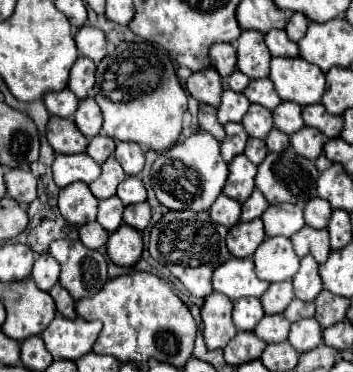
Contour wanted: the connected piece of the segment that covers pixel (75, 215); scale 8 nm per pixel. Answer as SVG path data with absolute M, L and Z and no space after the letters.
M72 182L64 186L58 196L58 208L62 218L74 226L94 222L96 204L98 204L98 198L90 192L88 184L82 184L82 182Z

